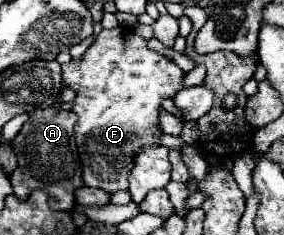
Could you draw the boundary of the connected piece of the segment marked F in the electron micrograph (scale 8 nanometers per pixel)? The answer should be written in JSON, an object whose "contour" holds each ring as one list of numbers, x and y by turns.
{"contour":[[123,27,103,29,91,47,83,53,81,61,69,61,63,65,63,81,67,87,75,91,71,111,77,113,75,123,75,141,83,165,83,181,87,187,99,187,109,193,117,193,129,187,129,175,133,169,135,155,145,145,159,145,163,131,159,129,159,113,163,99,173,99,177,91,183,89,185,71,173,63,163,53,157,53,147,47,147,39,137,35,135,31,125,31]]}

